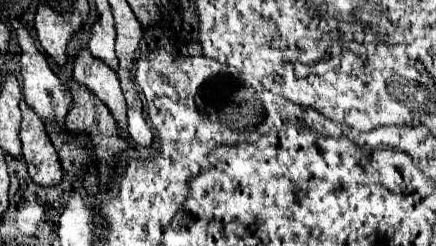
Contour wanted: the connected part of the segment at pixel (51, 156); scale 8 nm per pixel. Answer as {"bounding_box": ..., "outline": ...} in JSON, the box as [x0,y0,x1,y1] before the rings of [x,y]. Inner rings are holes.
{"bounding_box":[21,100,63,186],"outline":[[[21,100],[21,142],[23,142],[23,158],[27,160],[29,174],[35,180],[35,184],[51,186],[59,184],[63,178],[63,168],[57,156],[57,150],[53,148],[43,120]]]}

